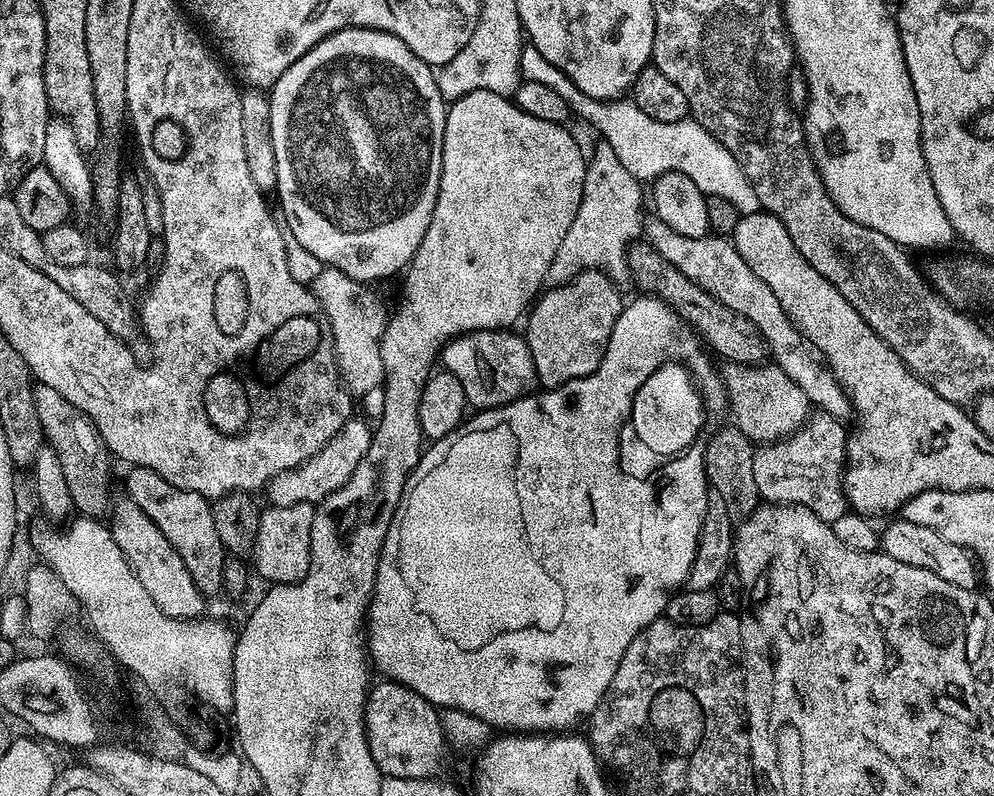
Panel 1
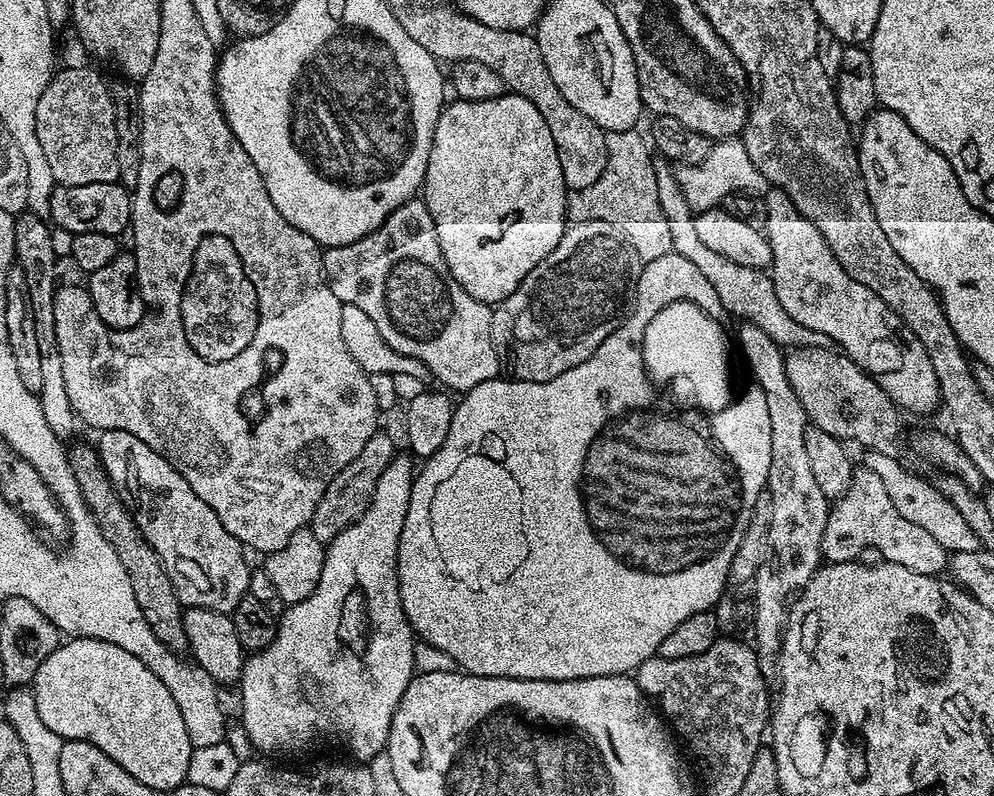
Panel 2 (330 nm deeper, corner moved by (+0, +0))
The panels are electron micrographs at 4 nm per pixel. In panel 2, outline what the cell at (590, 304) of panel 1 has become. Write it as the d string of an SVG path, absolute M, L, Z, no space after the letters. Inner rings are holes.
M582 222L572 224L564 237L522 278L518 290L501 304L492 308L492 341L501 365L513 380L522 382L550 382L574 366L582 366L614 330L623 322L633 307L636 292L640 288L642 261L634 250L631 239L623 228L610 222Z

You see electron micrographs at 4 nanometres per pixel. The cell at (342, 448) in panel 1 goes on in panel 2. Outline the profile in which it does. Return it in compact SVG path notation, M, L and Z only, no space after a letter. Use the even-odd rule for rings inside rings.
M377 430L370 438L370 442L366 442L362 454L358 454L354 462L347 464L332 479L330 486L326 486L326 494L318 498L318 506L314 506L310 527L318 542L327 546L334 538L338 538L338 534L342 534L342 530L346 530L362 516L374 498L374 486L378 486L378 478L382 478L382 470L390 466L390 462L396 455L398 455L398 448L395 442L384 433L384 430Z

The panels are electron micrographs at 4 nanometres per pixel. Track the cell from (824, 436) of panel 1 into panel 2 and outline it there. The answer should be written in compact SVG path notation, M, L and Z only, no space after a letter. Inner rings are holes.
M860 466L853 471L850 490L831 505L826 530L822 532L823 559L833 564L856 562L866 546L882 550L887 563L906 566L906 570L914 570L914 574L940 576L950 564L950 554L938 546L929 532L922 530L922 526L914 526L914 522L906 522L906 518L898 514L894 502L890 502L890 494L886 494L882 478L878 478L874 470Z

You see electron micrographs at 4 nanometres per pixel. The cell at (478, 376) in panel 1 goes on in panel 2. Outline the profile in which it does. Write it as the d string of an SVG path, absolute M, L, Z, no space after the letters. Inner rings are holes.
M423 199L408 200L389 214L382 226L358 238L358 242L327 249L322 259L324 277L341 304L359 306L378 326L378 334L386 338L391 348L398 350L398 354L418 358L430 370L433 381L449 393L469 392L474 386L501 375L502 365L492 341L492 308L466 294L450 274L438 242L436 223Z

